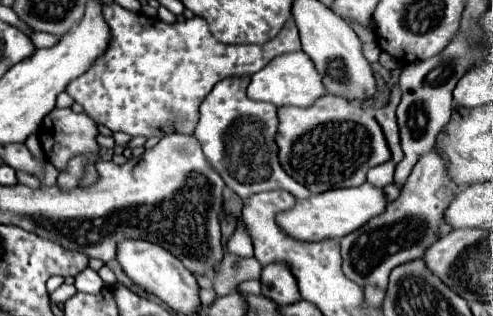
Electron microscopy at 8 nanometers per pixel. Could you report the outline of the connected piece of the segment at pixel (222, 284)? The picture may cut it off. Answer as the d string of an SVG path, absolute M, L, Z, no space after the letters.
M225 254L219 272L215 272L213 286L217 296L229 296L243 280L259 280L263 266L257 258L239 258Z

